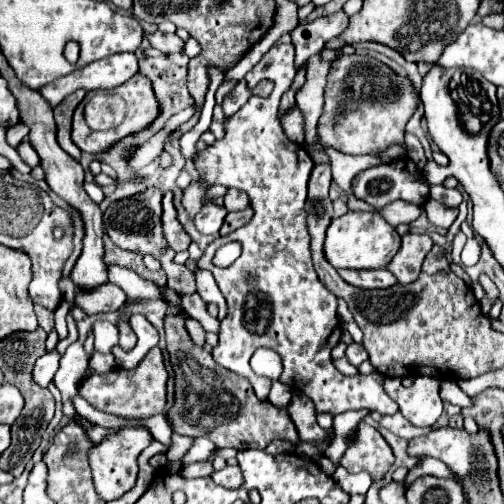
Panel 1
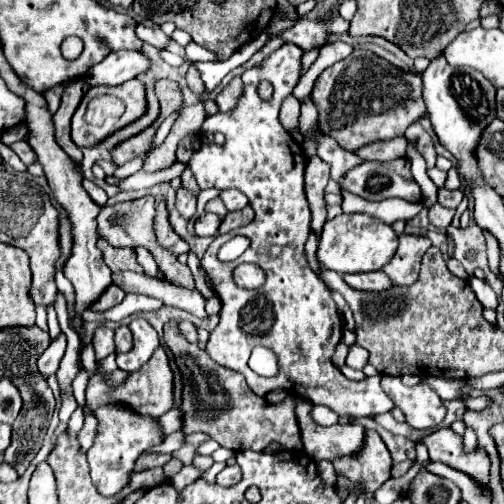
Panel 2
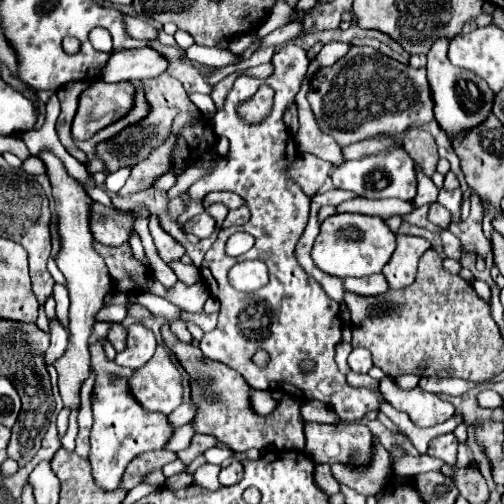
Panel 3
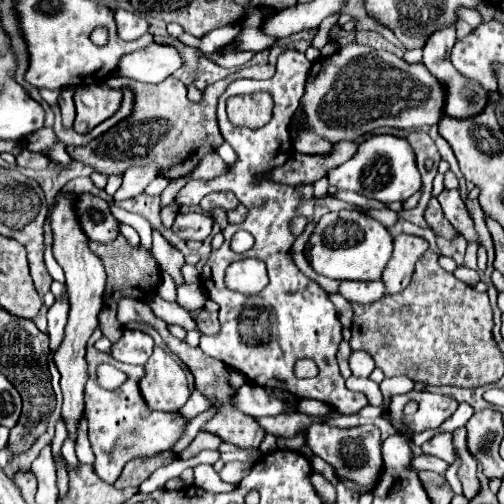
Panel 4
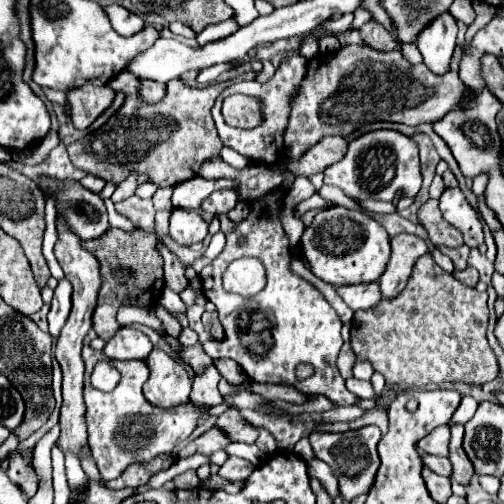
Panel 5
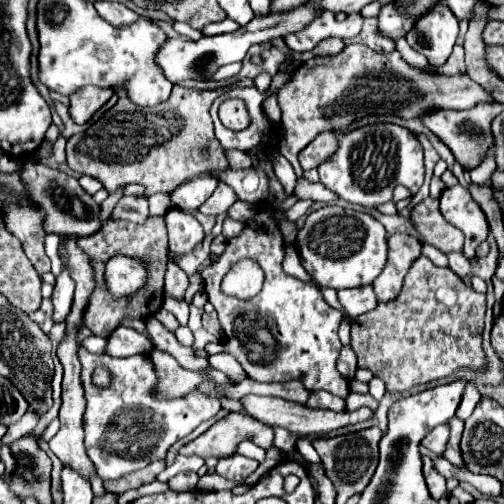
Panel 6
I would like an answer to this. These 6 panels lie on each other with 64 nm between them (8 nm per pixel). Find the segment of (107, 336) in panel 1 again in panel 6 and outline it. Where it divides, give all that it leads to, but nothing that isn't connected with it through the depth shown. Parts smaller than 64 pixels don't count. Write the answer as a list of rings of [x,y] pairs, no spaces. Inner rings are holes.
[[[80,348],[78,358],[88,402],[84,412],[84,444],[102,480],[118,480],[146,468],[154,460],[164,460],[168,448],[188,436],[200,422],[212,418],[222,408],[222,398],[226,398],[222,386],[216,386],[214,394],[192,390],[182,398],[158,398],[158,376],[150,354],[114,358],[108,354],[90,354],[86,348]],[[100,366],[110,370],[112,380],[108,388],[92,382],[92,374]]]

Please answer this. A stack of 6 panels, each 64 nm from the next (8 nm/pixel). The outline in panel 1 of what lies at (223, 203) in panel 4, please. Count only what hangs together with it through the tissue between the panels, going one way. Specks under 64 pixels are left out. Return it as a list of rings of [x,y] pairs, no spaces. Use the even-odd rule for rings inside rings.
[[[228,188],[226,196],[224,196],[224,208],[230,210],[244,210],[248,206],[248,196],[236,188]]]

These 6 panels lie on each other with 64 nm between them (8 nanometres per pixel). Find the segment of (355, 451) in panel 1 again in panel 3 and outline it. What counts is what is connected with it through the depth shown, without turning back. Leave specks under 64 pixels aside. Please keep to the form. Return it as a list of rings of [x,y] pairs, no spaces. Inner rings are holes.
[[[376,440],[376,456],[374,456],[372,468],[352,470],[352,468],[344,468],[342,464],[338,464],[338,466],[332,466],[332,474],[340,484],[350,486],[350,488],[354,488],[356,492],[360,492],[364,496],[378,494],[384,488],[384,484],[388,482],[388,478],[390,478],[388,452]]]

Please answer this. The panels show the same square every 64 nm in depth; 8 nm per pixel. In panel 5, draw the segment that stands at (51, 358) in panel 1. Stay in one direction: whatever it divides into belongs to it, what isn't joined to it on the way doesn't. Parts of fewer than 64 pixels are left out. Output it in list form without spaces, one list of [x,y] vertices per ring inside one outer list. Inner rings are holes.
[[[62,278],[54,290],[54,298],[52,298],[52,308],[48,312],[48,324],[50,324],[50,334],[52,336],[58,336],[66,318],[68,318],[68,312],[70,312],[70,296],[72,296],[72,284]]]

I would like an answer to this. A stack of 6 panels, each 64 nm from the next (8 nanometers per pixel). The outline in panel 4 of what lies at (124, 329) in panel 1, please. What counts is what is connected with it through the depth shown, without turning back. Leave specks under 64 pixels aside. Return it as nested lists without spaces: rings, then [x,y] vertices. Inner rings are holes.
[[[122,234],[112,240],[110,244],[100,244],[100,242],[88,242],[90,250],[102,260],[102,264],[106,266],[106,274],[108,274],[108,282],[106,282],[106,290],[104,290],[104,306],[98,314],[98,322],[102,328],[102,334],[110,340],[116,342],[122,334],[122,326],[116,320],[116,308],[118,302],[128,296],[128,298],[136,298],[136,300],[148,300],[148,296],[156,294],[158,284],[162,280],[160,276],[160,264],[156,262],[156,258],[144,248],[144,246],[132,246]]]

